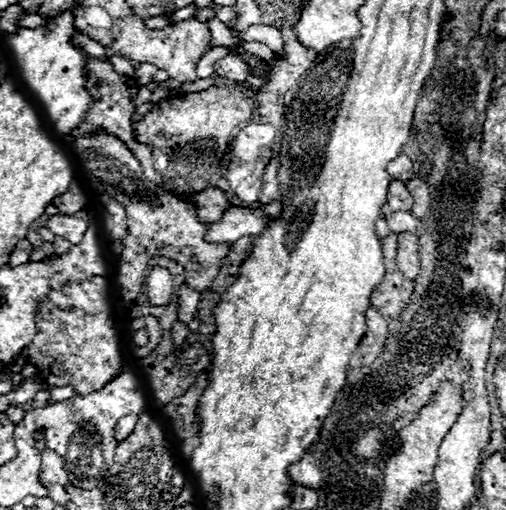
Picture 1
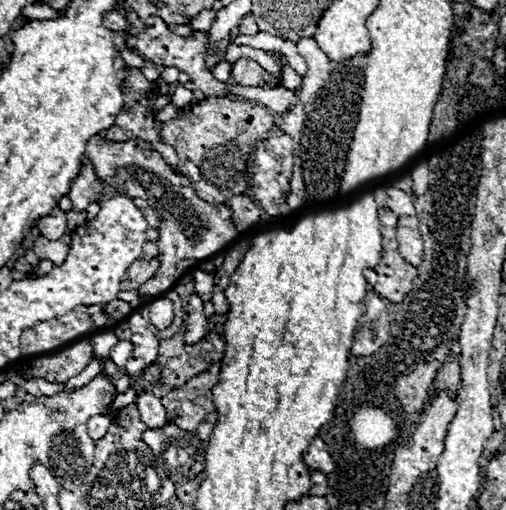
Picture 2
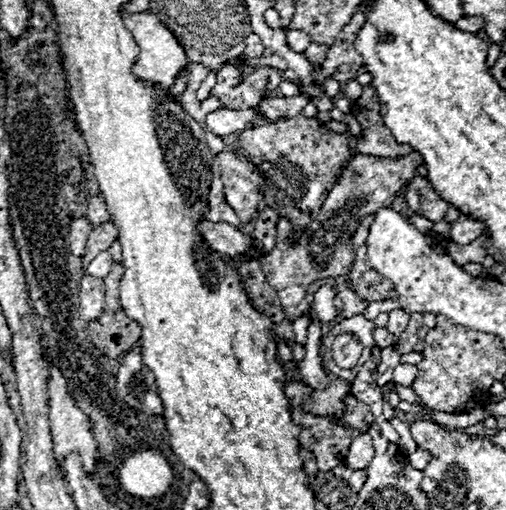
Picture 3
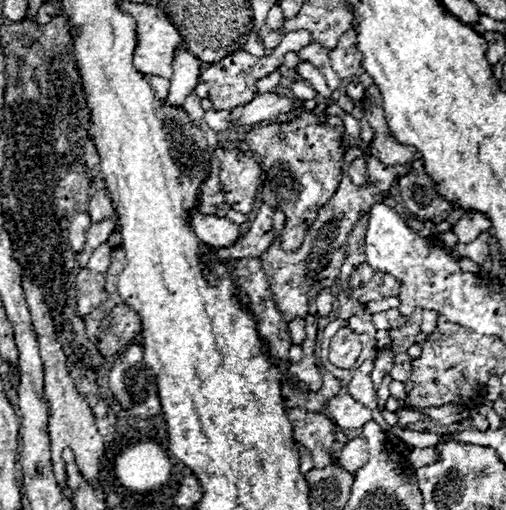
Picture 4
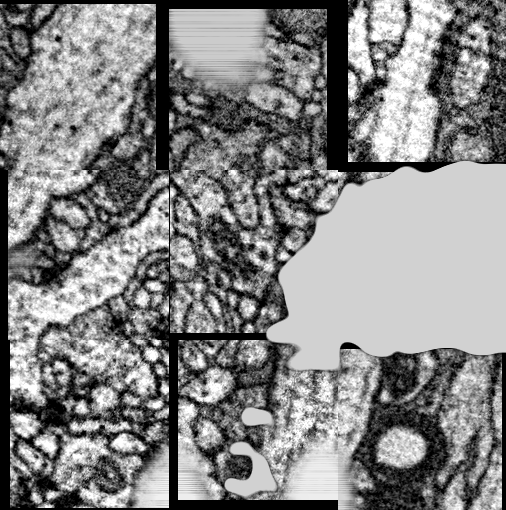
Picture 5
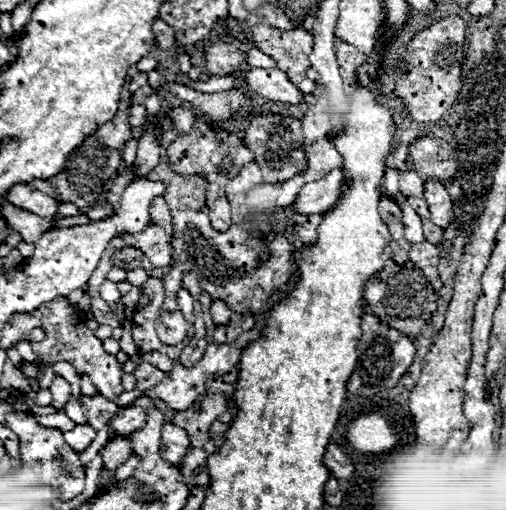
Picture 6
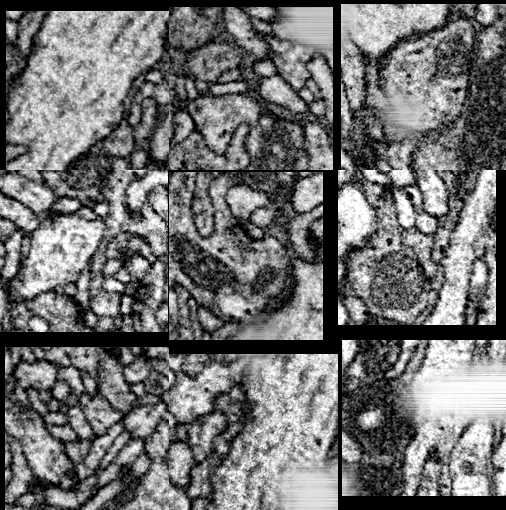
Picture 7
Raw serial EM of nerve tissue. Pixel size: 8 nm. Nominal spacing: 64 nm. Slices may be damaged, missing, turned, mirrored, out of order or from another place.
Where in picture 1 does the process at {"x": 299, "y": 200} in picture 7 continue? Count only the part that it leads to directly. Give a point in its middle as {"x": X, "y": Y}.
{"x": 237, "y": 221}

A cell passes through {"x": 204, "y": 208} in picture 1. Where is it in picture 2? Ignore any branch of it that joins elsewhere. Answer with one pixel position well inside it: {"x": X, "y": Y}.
{"x": 246, "y": 212}

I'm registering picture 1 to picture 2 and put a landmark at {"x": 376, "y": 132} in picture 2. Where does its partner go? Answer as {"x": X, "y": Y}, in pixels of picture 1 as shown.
{"x": 360, "y": 116}

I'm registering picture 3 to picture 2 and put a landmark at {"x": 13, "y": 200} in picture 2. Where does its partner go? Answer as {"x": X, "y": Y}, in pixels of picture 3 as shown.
{"x": 501, "y": 205}

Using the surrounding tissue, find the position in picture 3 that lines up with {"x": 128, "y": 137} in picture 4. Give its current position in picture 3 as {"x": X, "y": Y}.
{"x": 125, "y": 144}

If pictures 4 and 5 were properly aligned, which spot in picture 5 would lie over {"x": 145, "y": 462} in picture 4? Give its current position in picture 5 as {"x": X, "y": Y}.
{"x": 398, "y": 445}

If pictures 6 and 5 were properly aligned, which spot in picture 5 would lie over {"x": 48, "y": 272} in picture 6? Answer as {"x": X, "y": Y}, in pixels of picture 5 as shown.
{"x": 83, "y": 282}

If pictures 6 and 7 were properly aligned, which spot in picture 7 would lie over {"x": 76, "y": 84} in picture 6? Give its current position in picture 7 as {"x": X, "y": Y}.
{"x": 82, "y": 94}

